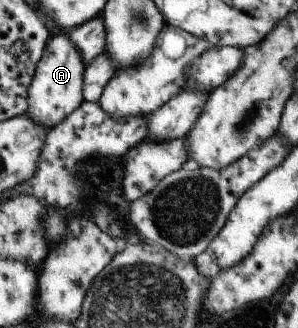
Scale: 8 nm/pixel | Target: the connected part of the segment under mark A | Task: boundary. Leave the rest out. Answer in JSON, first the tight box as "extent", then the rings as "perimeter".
{"extent":[27,34,85,129],"perimeter":[[[59,34],[45,44],[41,60],[37,64],[32,82],[27,90],[27,116],[41,129],[53,129],[61,125],[81,104],[83,72],[85,64],[72,46],[68,34]]]}

